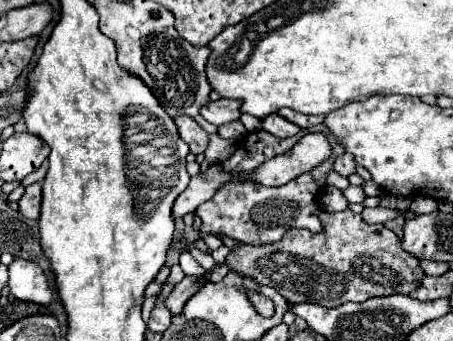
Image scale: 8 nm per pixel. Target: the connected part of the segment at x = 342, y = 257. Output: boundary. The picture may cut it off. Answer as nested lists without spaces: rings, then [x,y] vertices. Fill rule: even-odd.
[[[351,209],[341,213],[321,211],[319,219],[323,223],[321,233],[291,229],[275,243],[259,247],[237,245],[225,263],[231,271],[251,275],[257,283],[275,287],[289,303],[317,303],[323,307],[335,307],[347,301],[361,303],[369,297],[395,293],[409,295],[421,285],[425,273],[419,267],[419,261],[403,251],[399,237],[385,225],[369,225]],[[303,259],[309,259],[327,271],[305,271]]]

